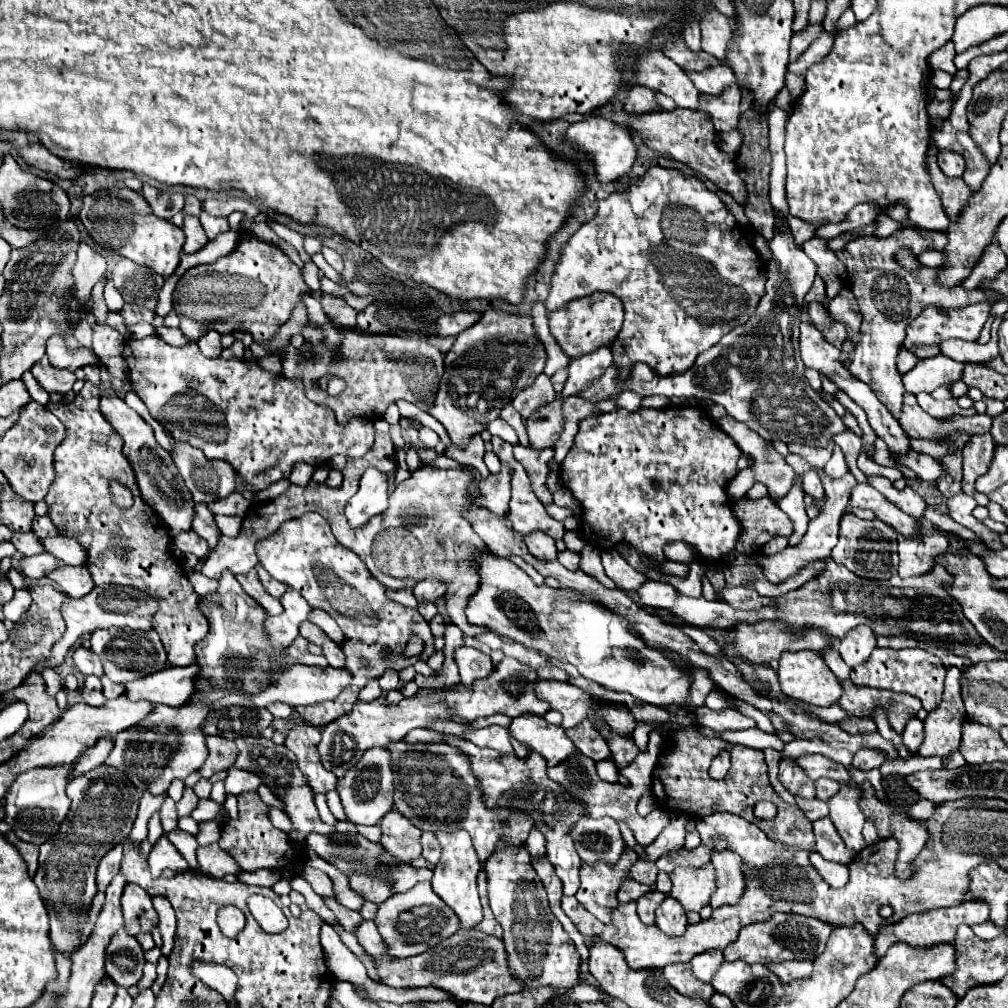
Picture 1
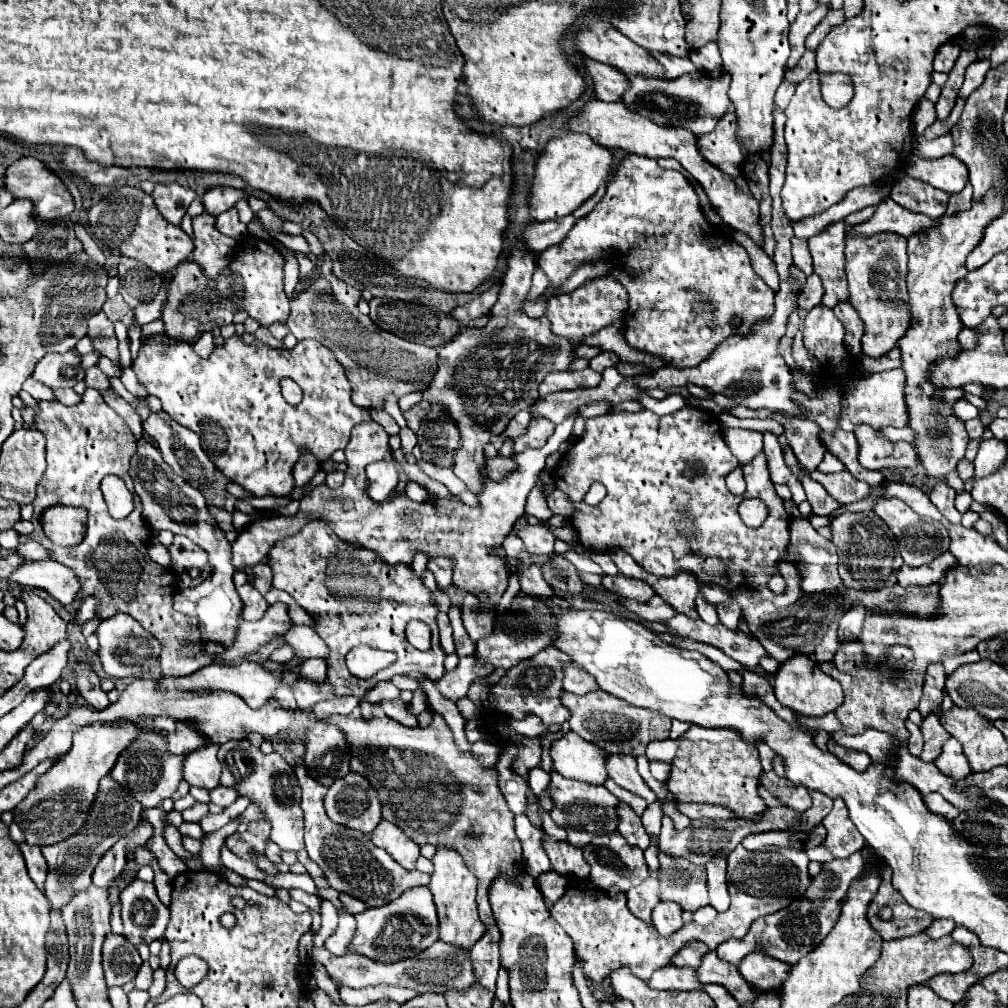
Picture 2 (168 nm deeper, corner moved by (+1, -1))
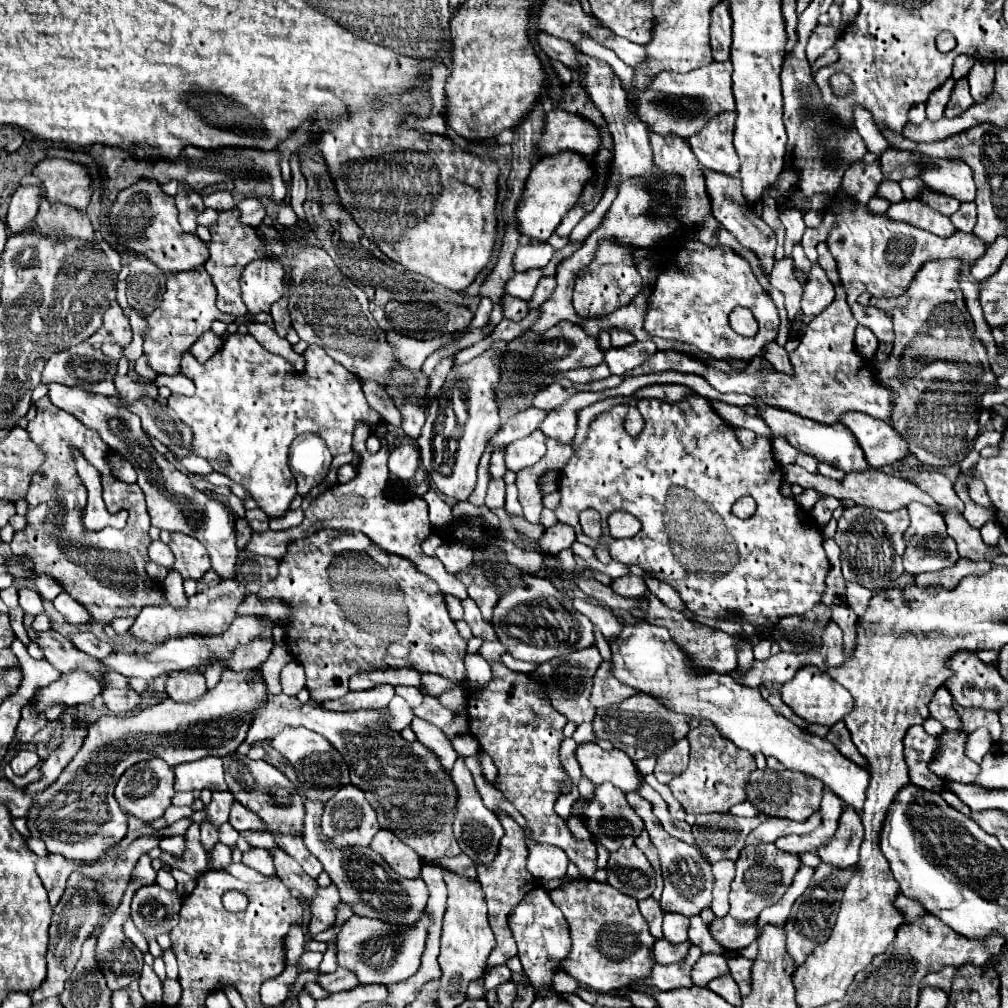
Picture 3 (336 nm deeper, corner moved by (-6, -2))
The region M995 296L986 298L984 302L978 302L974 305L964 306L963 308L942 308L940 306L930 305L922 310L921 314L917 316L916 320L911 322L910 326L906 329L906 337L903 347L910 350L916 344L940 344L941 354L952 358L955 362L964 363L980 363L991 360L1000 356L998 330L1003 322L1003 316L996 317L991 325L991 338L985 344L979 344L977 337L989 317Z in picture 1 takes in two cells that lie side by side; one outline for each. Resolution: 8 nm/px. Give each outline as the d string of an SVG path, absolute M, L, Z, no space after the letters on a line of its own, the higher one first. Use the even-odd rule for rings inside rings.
M992 295L986 298L984 302L978 302L974 305L964 306L963 308L949 309L935 305L925 307L925 310L922 310L921 314L917 316L917 319L913 320L910 326L907 327L903 347L906 350L910 350L916 344L938 344L950 338L976 341L988 319L987 317L990 316L989 313L995 300L995 296Z
M1003 316L996 317L991 325L991 338L985 344L979 344L977 341L961 340L950 338L940 342L941 354L952 358L955 362L964 363L980 363L991 360L1000 356L998 330L1003 322Z

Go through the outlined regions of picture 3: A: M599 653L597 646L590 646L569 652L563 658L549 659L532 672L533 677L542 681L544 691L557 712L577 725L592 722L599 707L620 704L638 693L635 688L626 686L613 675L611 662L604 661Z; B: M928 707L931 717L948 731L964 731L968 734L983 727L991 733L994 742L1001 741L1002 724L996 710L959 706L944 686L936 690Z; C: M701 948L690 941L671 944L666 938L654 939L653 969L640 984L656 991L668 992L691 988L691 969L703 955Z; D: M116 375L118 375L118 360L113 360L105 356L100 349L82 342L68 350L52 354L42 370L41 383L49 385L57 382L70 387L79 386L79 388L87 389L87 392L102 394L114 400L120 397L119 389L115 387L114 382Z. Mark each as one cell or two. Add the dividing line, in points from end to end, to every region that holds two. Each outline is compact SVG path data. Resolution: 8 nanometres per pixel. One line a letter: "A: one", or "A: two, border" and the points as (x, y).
A: two, border (604, 661), (598, 666), (593, 676), (589, 696), (590, 702), (596, 708)
B: two, border (954, 703), (954, 709), (958, 713), (964, 730)
C: two, border (690, 943), (686, 955), (682, 959), (666, 964), (654, 963)
D: one

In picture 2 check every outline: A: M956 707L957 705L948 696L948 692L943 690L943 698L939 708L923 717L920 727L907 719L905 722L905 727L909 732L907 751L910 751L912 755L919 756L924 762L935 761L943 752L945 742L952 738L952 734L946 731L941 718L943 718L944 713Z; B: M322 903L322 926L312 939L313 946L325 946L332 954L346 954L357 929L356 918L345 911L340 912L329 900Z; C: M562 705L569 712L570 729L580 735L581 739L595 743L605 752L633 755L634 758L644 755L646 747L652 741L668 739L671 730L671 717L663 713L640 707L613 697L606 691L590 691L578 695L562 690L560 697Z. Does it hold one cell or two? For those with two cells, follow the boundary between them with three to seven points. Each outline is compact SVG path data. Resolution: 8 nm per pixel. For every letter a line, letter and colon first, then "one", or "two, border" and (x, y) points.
A: two, border (920, 727), (922, 749), (919, 755)
B: two, border (340, 912), (337, 926), (324, 940), (325, 945)
C: one

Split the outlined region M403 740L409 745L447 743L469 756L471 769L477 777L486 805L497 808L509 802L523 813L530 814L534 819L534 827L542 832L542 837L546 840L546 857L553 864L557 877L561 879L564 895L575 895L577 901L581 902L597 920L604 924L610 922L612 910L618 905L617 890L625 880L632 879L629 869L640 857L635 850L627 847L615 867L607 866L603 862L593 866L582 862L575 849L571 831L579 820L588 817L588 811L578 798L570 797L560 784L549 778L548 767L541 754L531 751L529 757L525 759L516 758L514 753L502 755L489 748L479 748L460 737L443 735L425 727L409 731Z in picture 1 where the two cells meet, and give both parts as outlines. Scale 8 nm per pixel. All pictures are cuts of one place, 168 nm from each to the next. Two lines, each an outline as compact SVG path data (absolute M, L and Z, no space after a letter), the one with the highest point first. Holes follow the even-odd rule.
M425 727L409 731L403 740L409 745L447 743L469 756L471 769L477 777L486 805L497 808L509 802L523 813L530 814L534 819L534 827L542 832L542 837L546 840L546 857L553 864L557 877L561 879L564 895L576 894L580 885L580 870L584 862L575 849L571 831L579 820L588 817L588 811L578 798L570 797L560 784L549 778L548 767L541 754L531 751L529 757L525 759L516 758L514 753L502 755L489 748L479 748L460 737L443 735Z
M627 847L615 867L603 862L593 866L582 865L580 885L575 896L601 923L610 922L612 910L618 905L617 890L625 880L632 879L629 869L638 862L638 858L637 852Z

